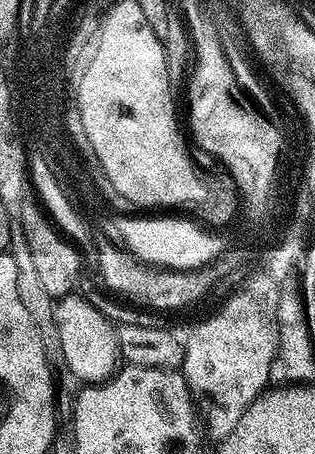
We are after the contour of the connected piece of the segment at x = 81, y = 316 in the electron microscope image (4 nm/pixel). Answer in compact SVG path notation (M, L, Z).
M80 294L64 296L54 305L64 351L66 371L72 372L79 382L98 382L107 379L116 371L121 357L116 325L107 321L107 316L95 304L90 304Z

